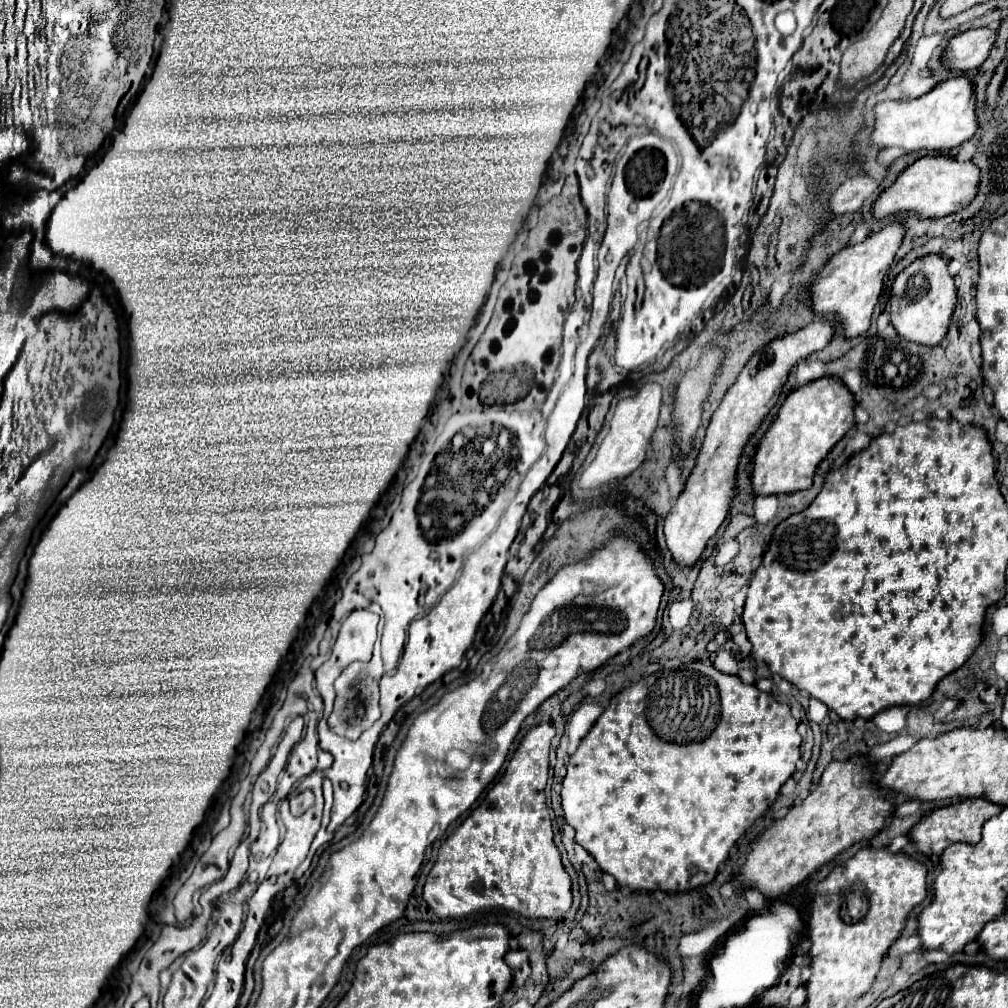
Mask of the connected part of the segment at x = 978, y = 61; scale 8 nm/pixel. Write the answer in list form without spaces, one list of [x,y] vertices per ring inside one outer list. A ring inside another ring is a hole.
[[[975,28],[951,38],[943,50],[941,64],[949,70],[973,70],[979,68],[995,42],[997,30]]]

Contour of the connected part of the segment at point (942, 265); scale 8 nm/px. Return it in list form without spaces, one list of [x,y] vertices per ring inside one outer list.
[[[929,254],[917,258],[911,266],[895,276],[893,282],[899,282],[899,294],[891,290],[891,324],[903,340],[923,344],[923,346],[937,346],[943,336],[947,334],[947,326],[955,308],[957,292],[955,282],[947,272],[947,262],[941,256]]]

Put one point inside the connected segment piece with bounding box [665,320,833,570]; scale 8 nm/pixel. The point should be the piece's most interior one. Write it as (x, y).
(696, 517)

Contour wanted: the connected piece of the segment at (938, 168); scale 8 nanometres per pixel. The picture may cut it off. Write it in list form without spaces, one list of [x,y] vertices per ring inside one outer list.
[[[927,154],[907,166],[897,180],[879,194],[871,206],[871,214],[875,220],[883,220],[897,212],[913,212],[919,220],[943,218],[969,204],[975,196],[977,180],[979,172],[973,162],[955,162],[949,154]]]

